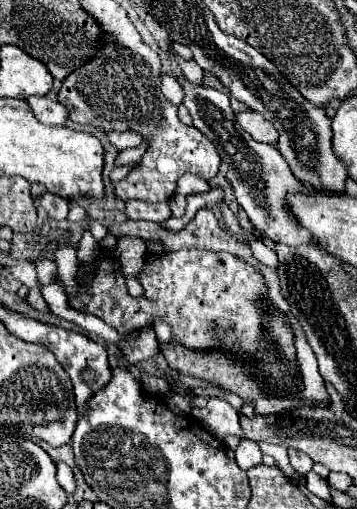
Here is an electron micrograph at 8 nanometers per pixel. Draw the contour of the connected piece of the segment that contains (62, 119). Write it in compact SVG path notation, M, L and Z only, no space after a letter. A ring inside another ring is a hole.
M32 95L32 97L28 97L28 105L30 105L34 117L44 125L58 127L58 125L64 125L68 119L68 111L64 109L64 105L60 105L54 99Z

